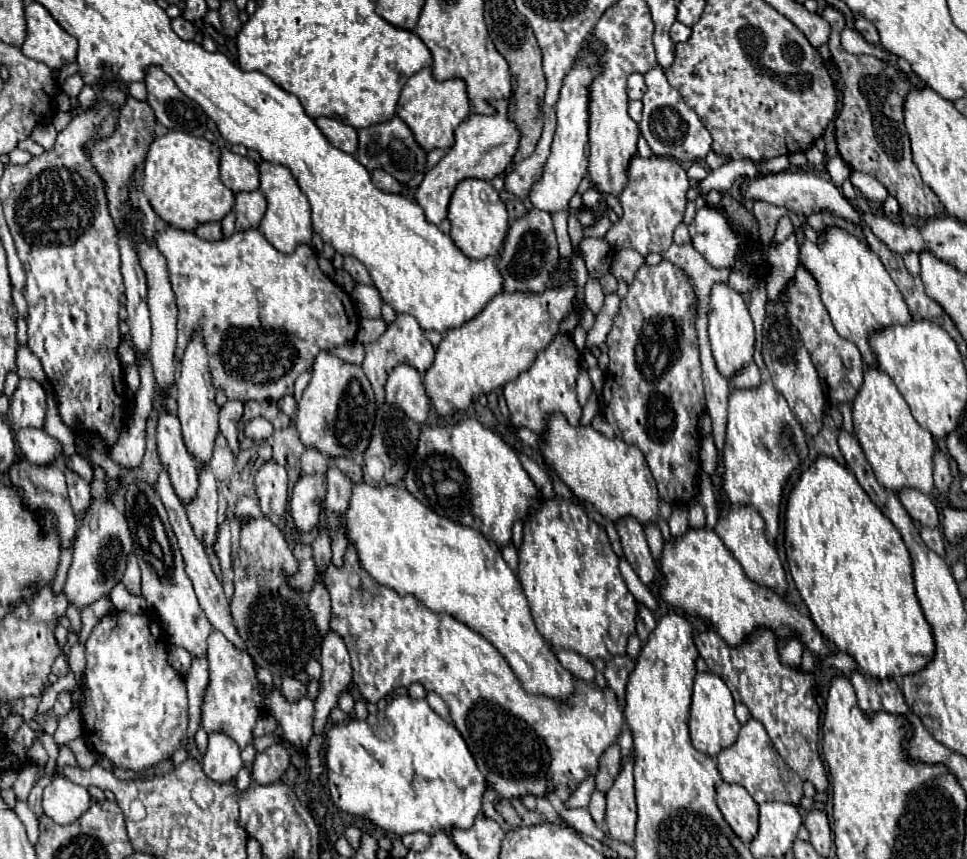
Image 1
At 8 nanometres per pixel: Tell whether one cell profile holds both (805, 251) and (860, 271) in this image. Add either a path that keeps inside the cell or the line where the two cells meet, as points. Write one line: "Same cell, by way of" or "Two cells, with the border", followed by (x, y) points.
Same cell, by way of (839, 275)

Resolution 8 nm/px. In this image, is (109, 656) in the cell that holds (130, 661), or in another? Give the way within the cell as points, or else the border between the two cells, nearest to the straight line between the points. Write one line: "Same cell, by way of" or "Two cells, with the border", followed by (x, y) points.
Same cell, by way of (119, 659)

